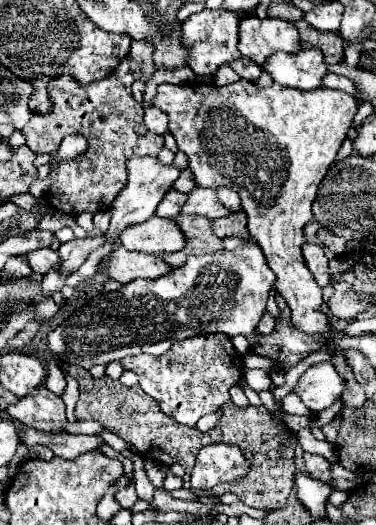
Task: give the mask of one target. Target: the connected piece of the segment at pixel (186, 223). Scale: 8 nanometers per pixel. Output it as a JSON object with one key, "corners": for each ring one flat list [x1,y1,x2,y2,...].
{"corners":[[178,215,174,219,180,225,180,229,186,233,188,243,178,253,162,255,162,259,168,265,180,267,180,265,184,265,184,261,190,255,212,255,212,253,218,253,218,251,224,249,222,239,214,235,212,221,208,217,200,217,200,215]]}

